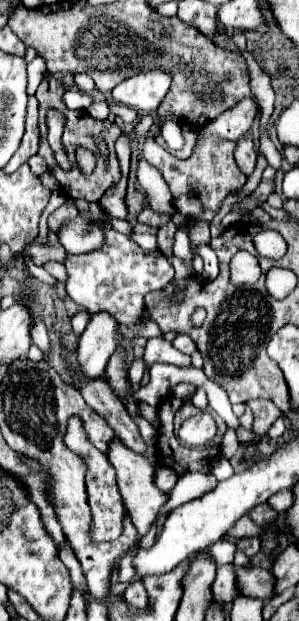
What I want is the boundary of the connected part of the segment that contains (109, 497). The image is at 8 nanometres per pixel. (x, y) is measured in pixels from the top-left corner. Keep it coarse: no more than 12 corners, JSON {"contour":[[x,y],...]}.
{"contour":[[70,417],[64,445],[86,463],[92,541],[122,535],[116,471]]}

